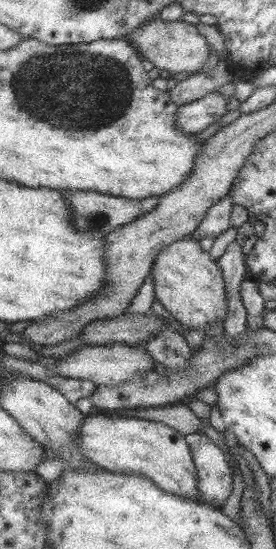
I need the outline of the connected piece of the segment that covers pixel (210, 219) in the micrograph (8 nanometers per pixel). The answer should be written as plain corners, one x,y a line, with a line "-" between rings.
229,193
228,196
224,196
218,204
210,208
202,225
198,227
198,230
193,232
193,238
200,242
206,236
214,238
220,236
222,232
226,232
228,228
233,226
231,215
233,214
234,206
232,194

